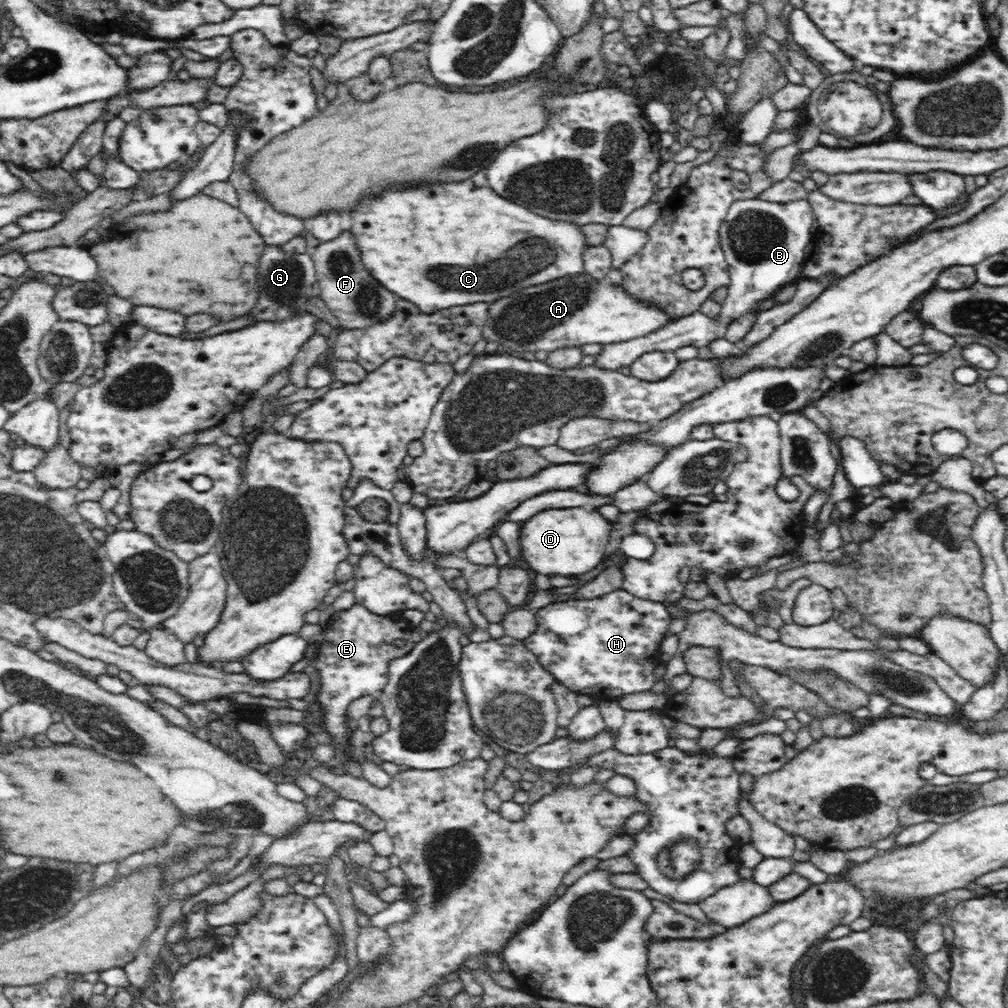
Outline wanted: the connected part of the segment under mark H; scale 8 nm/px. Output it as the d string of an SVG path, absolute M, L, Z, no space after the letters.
M612 590L604 596L586 600L566 600L548 604L535 614L537 629L525 638L524 644L536 655L560 684L579 694L588 694L597 700L624 697L626 694L646 692L652 688L654 668L663 663L659 648L674 618L667 605L638 598L627 590Z

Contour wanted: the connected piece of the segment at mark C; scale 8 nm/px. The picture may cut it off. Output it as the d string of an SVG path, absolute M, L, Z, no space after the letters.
M464 180L464 182L448 182L448 184L434 184L434 186L422 186L422 188L410 188L410 190L386 190L384 194L376 196L376 198L366 198L360 202L360 206L352 212L352 232L358 240L358 248L362 252L362 262L366 264L368 272L382 284L386 286L390 292L398 294L400 298L406 298L413 305L418 306L424 313L434 313L442 308L451 308L456 306L465 306L478 302L492 303L500 298L508 297L509 295L528 288L528 286L536 286L536 284L544 284L557 280L558 278L570 278L570 276L580 276L585 273L584 269L584 254L586 249L590 248L586 235L574 224L560 221L558 219L544 218L538 214L532 214L530 210L508 202L506 198L498 196L496 191L492 192L488 186L474 186L472 180Z

